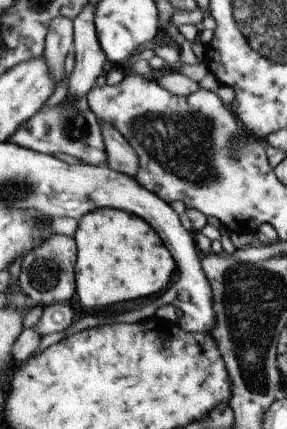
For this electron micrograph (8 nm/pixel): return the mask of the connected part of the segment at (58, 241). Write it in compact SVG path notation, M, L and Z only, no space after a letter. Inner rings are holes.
M52 234L38 248L23 258L19 284L33 300L34 305L47 306L51 303L66 303L75 292L74 263L75 242L72 237Z

